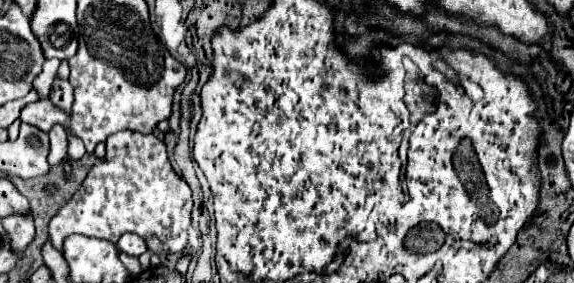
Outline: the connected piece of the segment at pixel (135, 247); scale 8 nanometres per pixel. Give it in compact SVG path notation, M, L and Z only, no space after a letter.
M124 234L116 246L120 252L126 252L128 256L140 256L148 250L146 242L142 242L142 238L138 238L136 234Z

